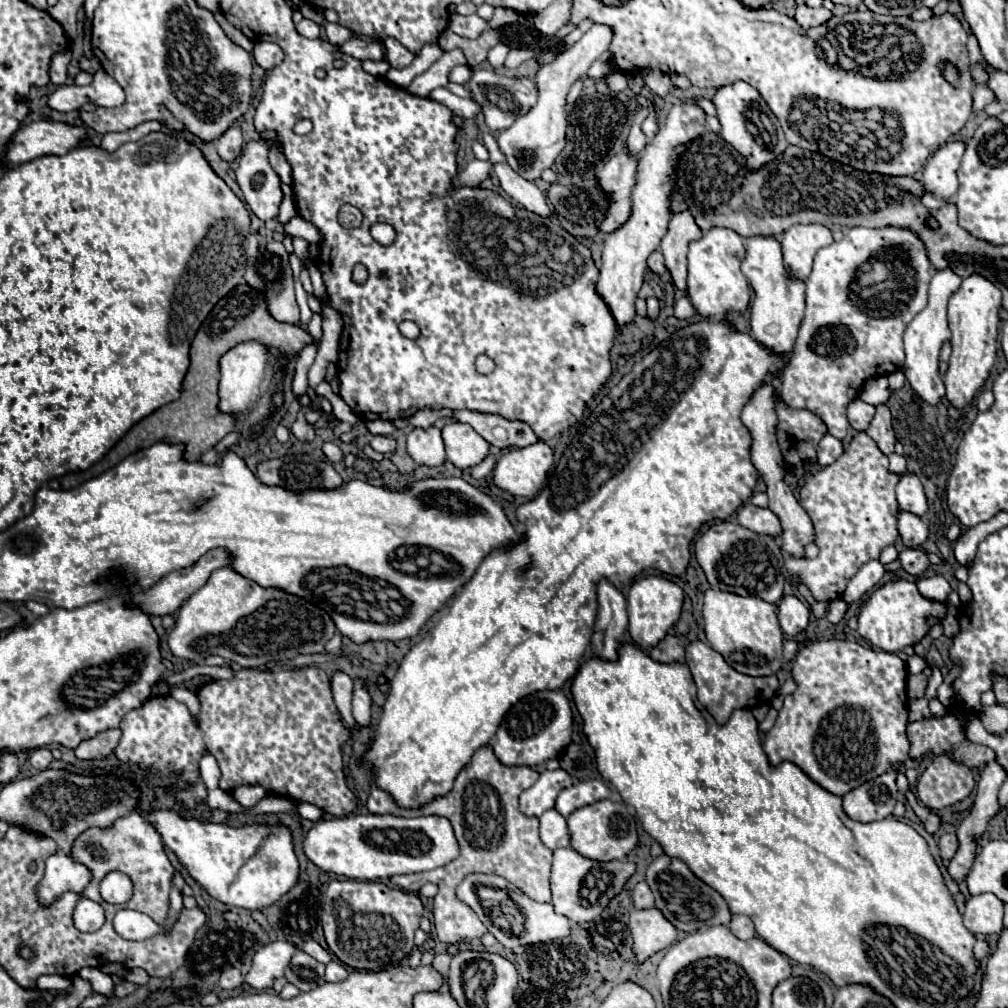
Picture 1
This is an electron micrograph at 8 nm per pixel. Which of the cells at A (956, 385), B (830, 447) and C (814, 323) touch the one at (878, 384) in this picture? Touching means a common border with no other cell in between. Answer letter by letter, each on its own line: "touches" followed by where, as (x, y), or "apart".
A: apart
B: apart
C: touches (867, 381)

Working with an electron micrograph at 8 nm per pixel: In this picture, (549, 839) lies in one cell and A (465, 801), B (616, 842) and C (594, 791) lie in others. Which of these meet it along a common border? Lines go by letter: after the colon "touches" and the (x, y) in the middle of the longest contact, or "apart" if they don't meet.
A: touches (541, 839)
B: touches (568, 831)
C: touches (559, 813)

